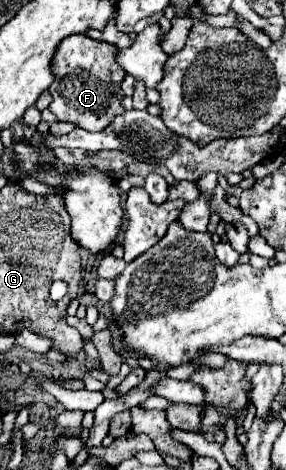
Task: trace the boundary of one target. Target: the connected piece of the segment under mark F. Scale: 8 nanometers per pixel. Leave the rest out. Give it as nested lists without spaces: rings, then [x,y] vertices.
[[[70,35],[64,41],[60,41],[52,57],[54,83],[48,89],[52,95],[50,109],[60,121],[68,121],[94,131],[94,129],[104,129],[118,113],[124,113],[120,105],[124,97],[120,83],[126,71],[114,61],[116,51],[118,49],[114,45],[106,45],[104,41],[94,41],[86,35]]]

